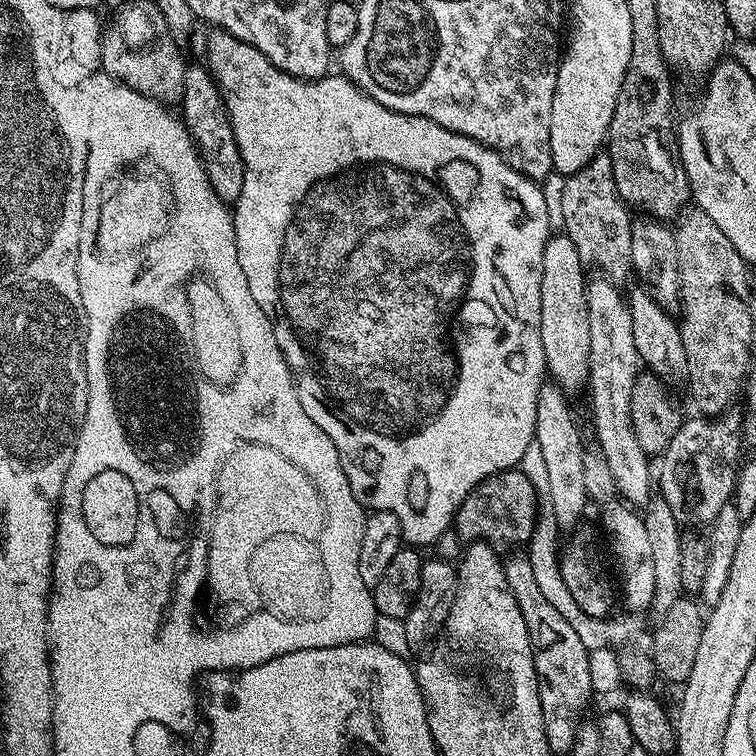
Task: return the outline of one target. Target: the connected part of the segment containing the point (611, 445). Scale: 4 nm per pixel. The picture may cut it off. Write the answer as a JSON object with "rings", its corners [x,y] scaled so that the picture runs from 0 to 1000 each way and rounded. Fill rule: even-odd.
{"rings":[[[788,362],[776,372],[778,377],[778,409],[780,410],[780,489],[778,491],[778,505],[775,509],[776,522],[783,522],[783,566],[788,570],[788,582],[794,586],[791,593],[792,602],[798,603],[802,616],[807,616],[807,627],[815,639],[815,649],[832,668],[852,669],[865,656],[865,619],[857,615],[860,603],[851,598],[849,591],[845,590],[844,579],[840,578],[839,563],[835,561],[835,521],[839,517],[839,511],[843,500],[849,493],[849,483],[847,480],[847,470],[844,468],[844,458],[839,458],[839,431],[836,430],[836,417],[831,409],[827,388],[819,386],[816,372],[806,370],[798,362]]]}

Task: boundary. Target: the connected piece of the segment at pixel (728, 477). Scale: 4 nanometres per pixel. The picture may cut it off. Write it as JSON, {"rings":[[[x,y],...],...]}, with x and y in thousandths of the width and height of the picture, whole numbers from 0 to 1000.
{"rings":[[[959,548],[951,553],[906,554],[892,579],[870,603],[870,651],[880,664],[892,675],[896,688],[910,696],[935,694],[946,688],[947,681],[963,668],[968,651],[974,647],[974,626],[981,608],[981,556],[978,549]]]}

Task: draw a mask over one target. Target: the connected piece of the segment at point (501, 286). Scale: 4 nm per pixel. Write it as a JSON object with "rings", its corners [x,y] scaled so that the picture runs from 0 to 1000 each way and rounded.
{"rings":[[[295,40],[276,42],[280,44],[275,48],[272,89],[287,115],[291,116],[298,146],[302,147],[304,156],[304,167],[310,172],[310,183],[315,188],[315,198],[320,204],[323,216],[320,257],[310,266],[307,292],[315,325],[315,347],[320,351],[320,362],[325,362],[325,378],[331,378],[331,389],[336,389],[336,399],[341,399],[341,405],[347,405],[349,414],[360,422],[360,435],[368,447],[368,458],[378,474],[381,488],[386,492],[386,503],[394,516],[394,532],[399,532],[399,542],[410,548],[410,558],[415,558],[415,563],[421,563],[421,569],[426,569],[434,575],[437,585],[442,585],[468,659],[474,659],[474,664],[481,668],[483,673],[521,680],[521,685],[526,685],[529,700],[534,704],[534,714],[541,721],[571,722],[586,702],[599,697],[603,677],[620,651],[631,646],[644,630],[652,630],[655,624],[681,620],[687,615],[690,601],[694,599],[696,590],[709,579],[708,544],[712,542],[713,516],[722,507],[722,483],[717,463],[717,336],[728,311],[716,245],[698,233],[692,233],[685,225],[680,225],[659,202],[644,196],[642,190],[634,190],[611,177],[590,172],[557,153],[538,153],[495,135],[495,130],[489,130],[478,116],[462,108],[460,102],[454,98],[435,98],[425,101],[421,106],[397,106],[393,101],[368,93],[368,87],[362,87],[362,82],[357,82],[352,71],[310,50],[310,45]]]}

